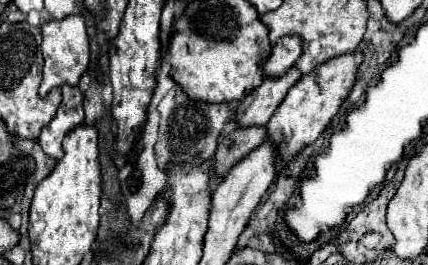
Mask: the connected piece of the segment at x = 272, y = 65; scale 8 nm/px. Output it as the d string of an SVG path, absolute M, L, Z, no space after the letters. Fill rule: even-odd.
M286 35L282 37L274 47L270 57L264 61L264 73L270 77L278 77L282 73L288 71L288 67L292 67L298 59L298 55L302 55L302 37L298 35Z

